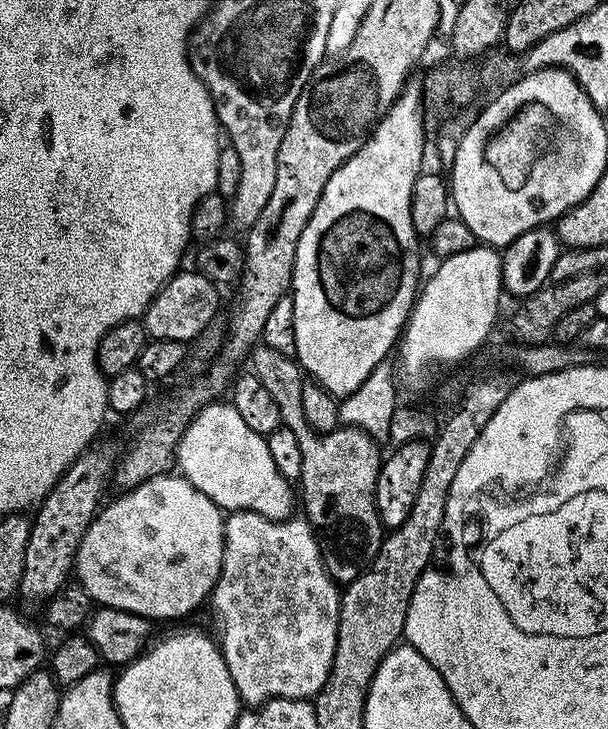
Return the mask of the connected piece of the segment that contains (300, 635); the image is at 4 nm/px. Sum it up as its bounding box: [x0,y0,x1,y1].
[210,511,341,706]

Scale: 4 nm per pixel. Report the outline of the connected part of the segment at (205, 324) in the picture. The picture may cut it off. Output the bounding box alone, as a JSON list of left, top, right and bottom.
[142,270,221,341]

